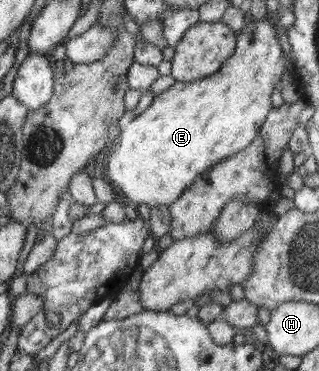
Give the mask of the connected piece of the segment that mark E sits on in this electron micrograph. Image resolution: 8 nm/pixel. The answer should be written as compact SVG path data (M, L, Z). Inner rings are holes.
M252 18L251 23L246 23L237 33L236 48L233 54L213 75L200 80L191 80L190 82L175 81L167 90L155 95L150 106L125 126L120 134L120 145L118 148L109 148L107 151L108 164L106 166L108 166L108 171L104 176L107 176L113 185L118 186L122 196L128 198L134 206L139 204L148 204L151 207L158 206L159 204L169 206L169 204L174 203L182 194L182 191L189 187L203 172L206 172L209 168L212 168L230 155L240 152L256 139L263 122L273 108L272 99L270 99L272 98L272 90L280 84L282 74L286 72L285 63L283 51L280 43L278 43L272 23L268 18L262 20Z

